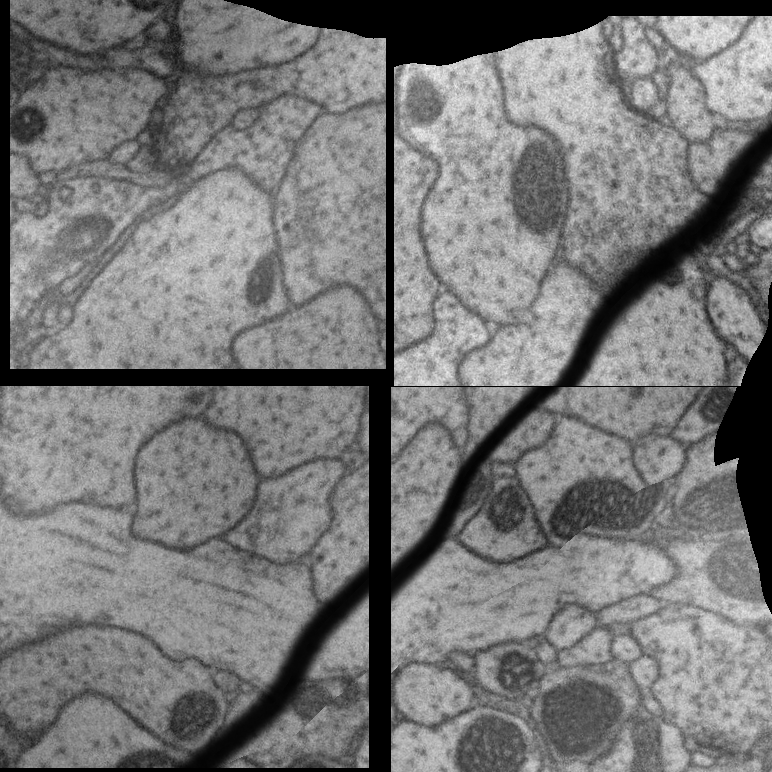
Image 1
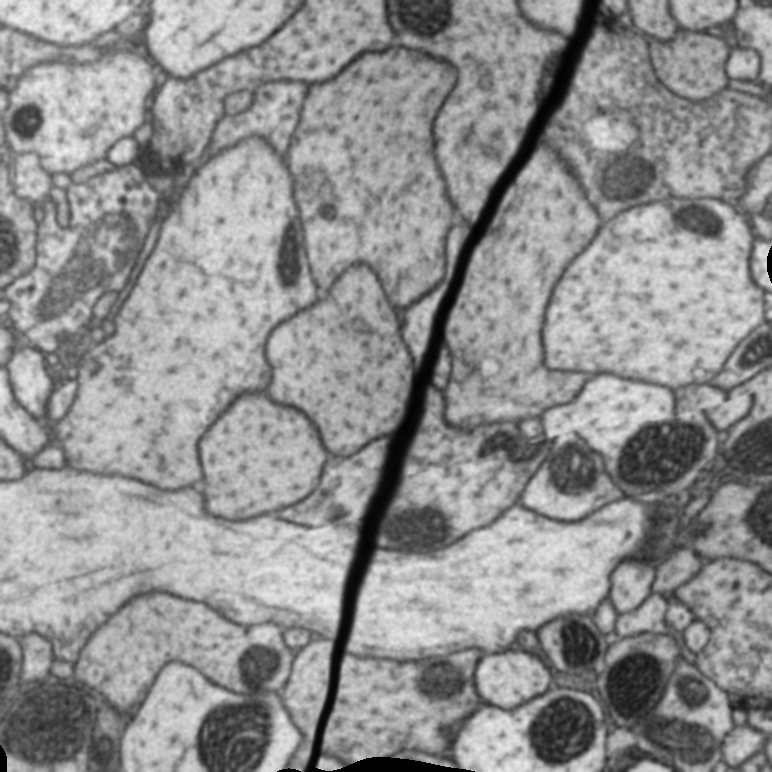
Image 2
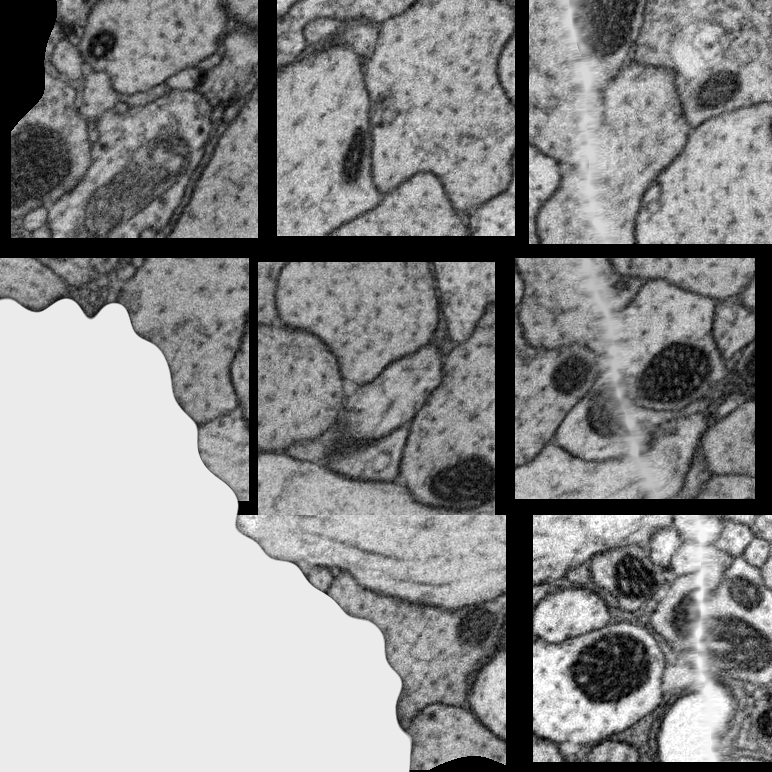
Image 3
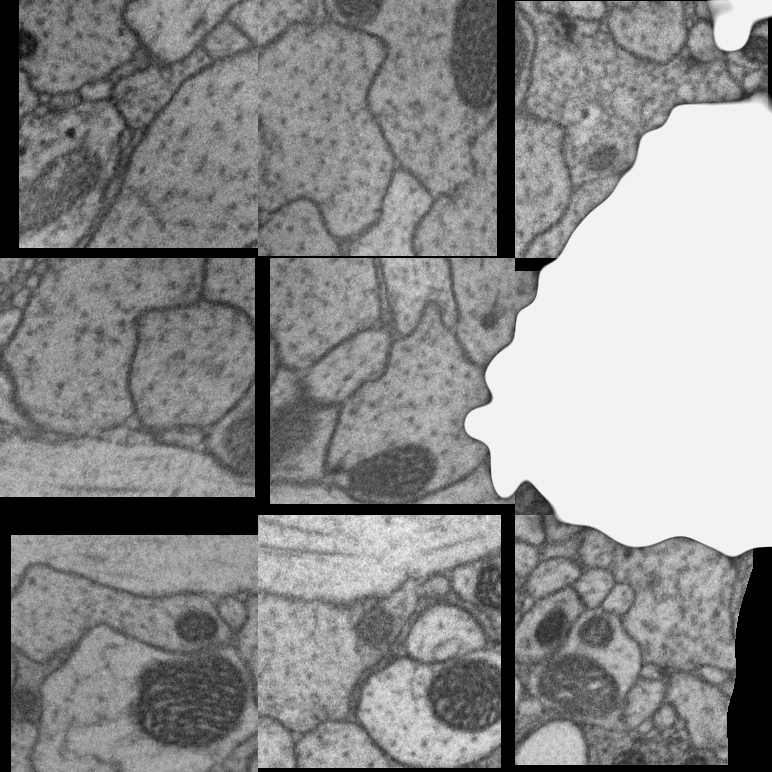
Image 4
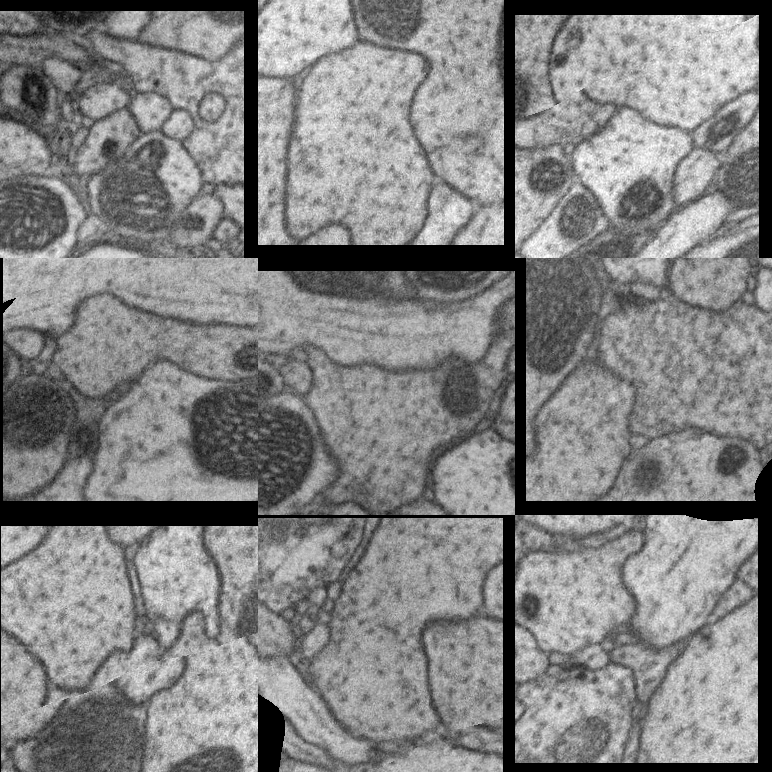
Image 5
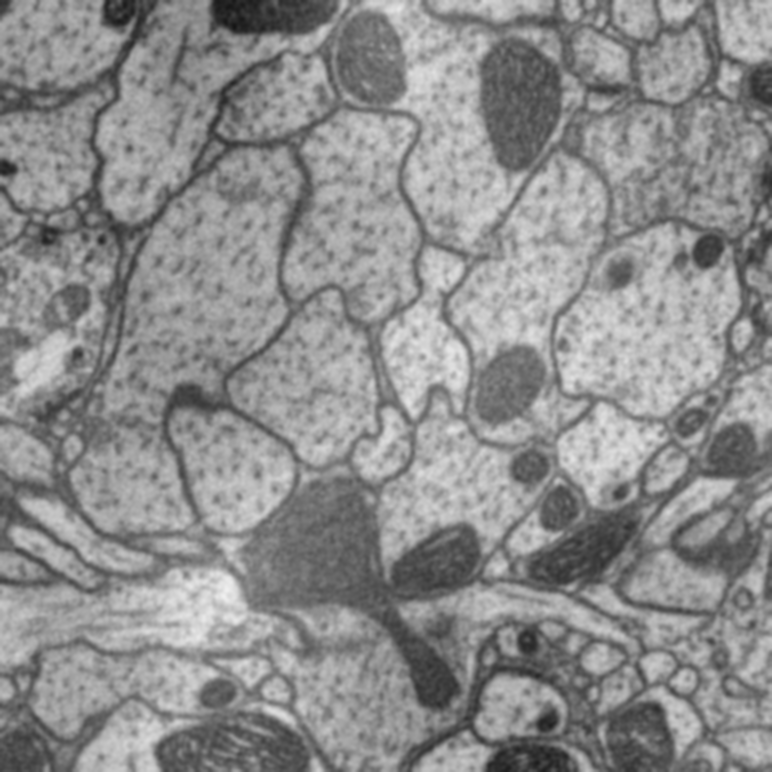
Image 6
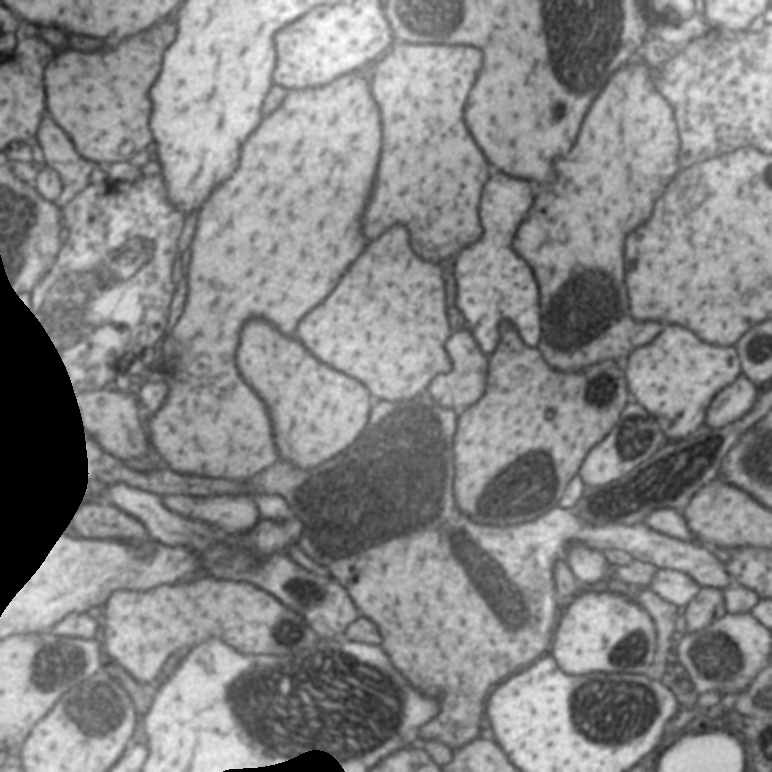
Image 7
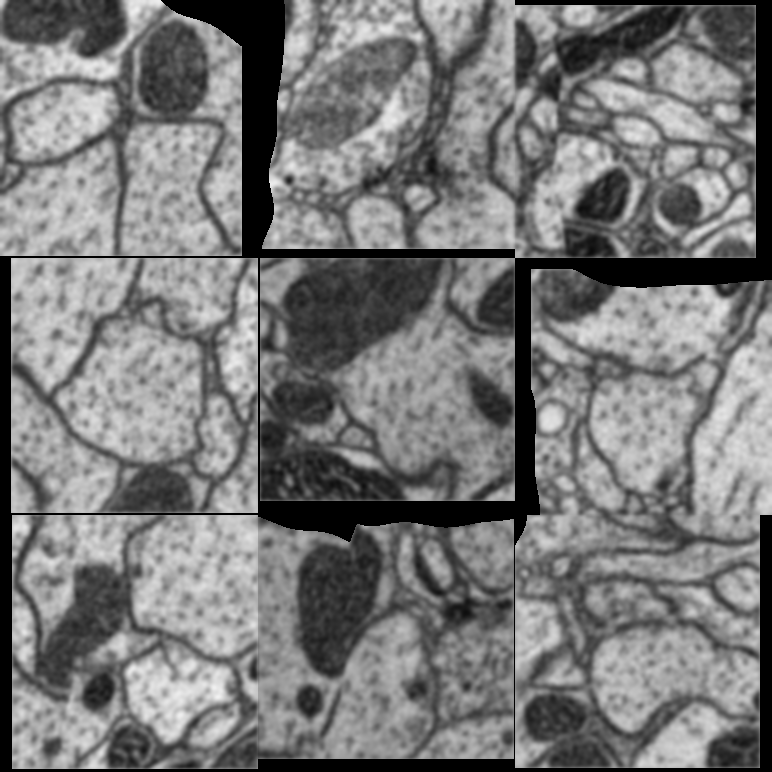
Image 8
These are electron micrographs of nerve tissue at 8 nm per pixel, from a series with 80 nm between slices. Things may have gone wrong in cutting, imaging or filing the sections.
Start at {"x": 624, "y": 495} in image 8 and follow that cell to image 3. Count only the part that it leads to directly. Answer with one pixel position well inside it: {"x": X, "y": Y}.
{"x": 99, "y": 94}

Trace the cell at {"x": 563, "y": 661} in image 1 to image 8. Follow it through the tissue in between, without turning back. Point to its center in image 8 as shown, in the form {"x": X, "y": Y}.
{"x": 633, "y": 131}

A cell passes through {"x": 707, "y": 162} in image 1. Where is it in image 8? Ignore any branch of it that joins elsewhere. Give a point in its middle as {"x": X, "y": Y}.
{"x": 494, "y": 550}

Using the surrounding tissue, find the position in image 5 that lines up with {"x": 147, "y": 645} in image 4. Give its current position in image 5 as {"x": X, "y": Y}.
{"x": 208, "y": 385}

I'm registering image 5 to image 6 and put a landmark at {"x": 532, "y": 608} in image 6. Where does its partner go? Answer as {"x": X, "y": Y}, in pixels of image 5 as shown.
{"x": 29, "y": 48}

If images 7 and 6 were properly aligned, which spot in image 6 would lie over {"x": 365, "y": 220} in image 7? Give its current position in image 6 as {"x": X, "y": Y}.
{"x": 298, "y": 279}

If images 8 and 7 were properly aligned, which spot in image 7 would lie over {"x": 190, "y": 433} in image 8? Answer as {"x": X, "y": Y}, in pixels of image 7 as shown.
{"x": 437, "y": 354}

